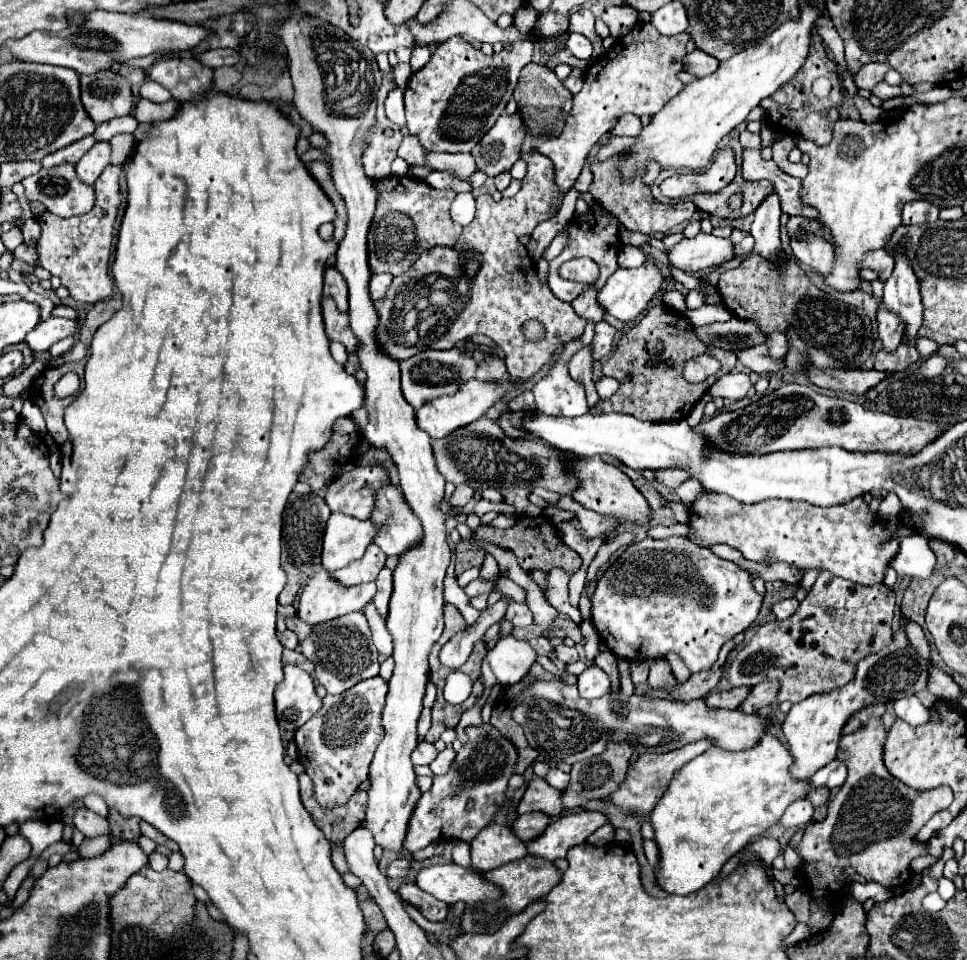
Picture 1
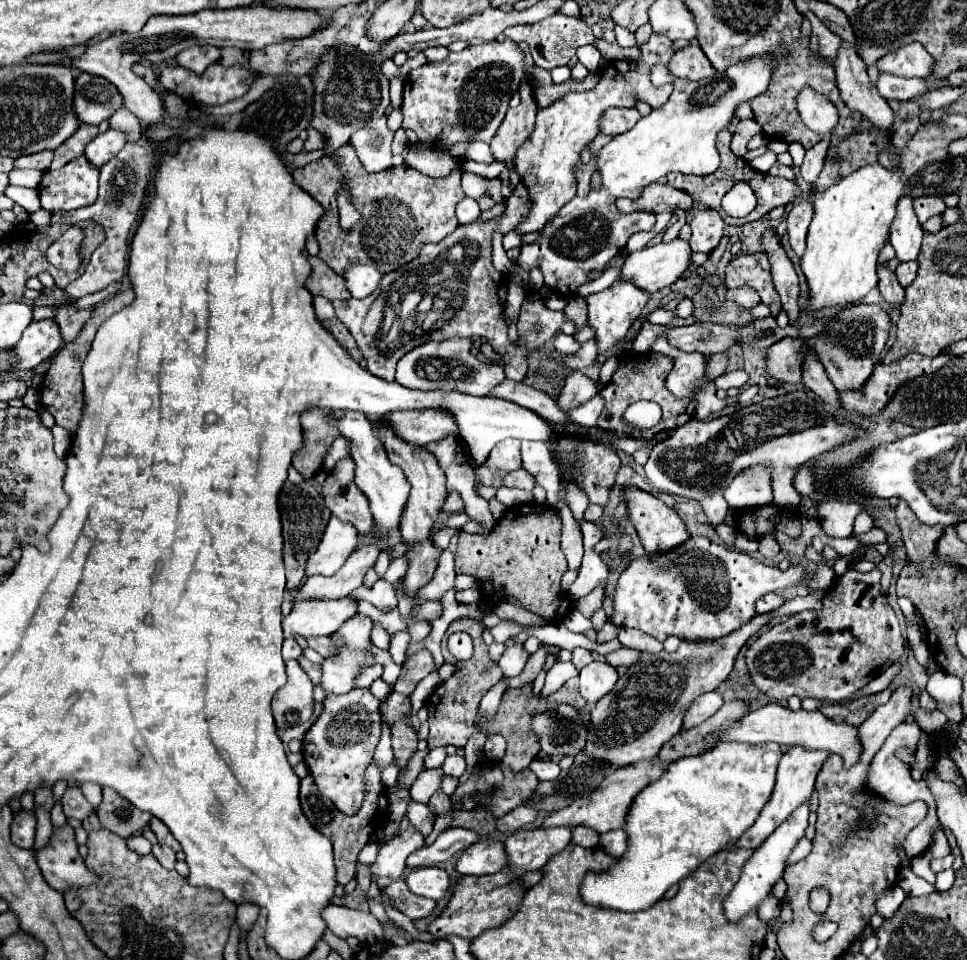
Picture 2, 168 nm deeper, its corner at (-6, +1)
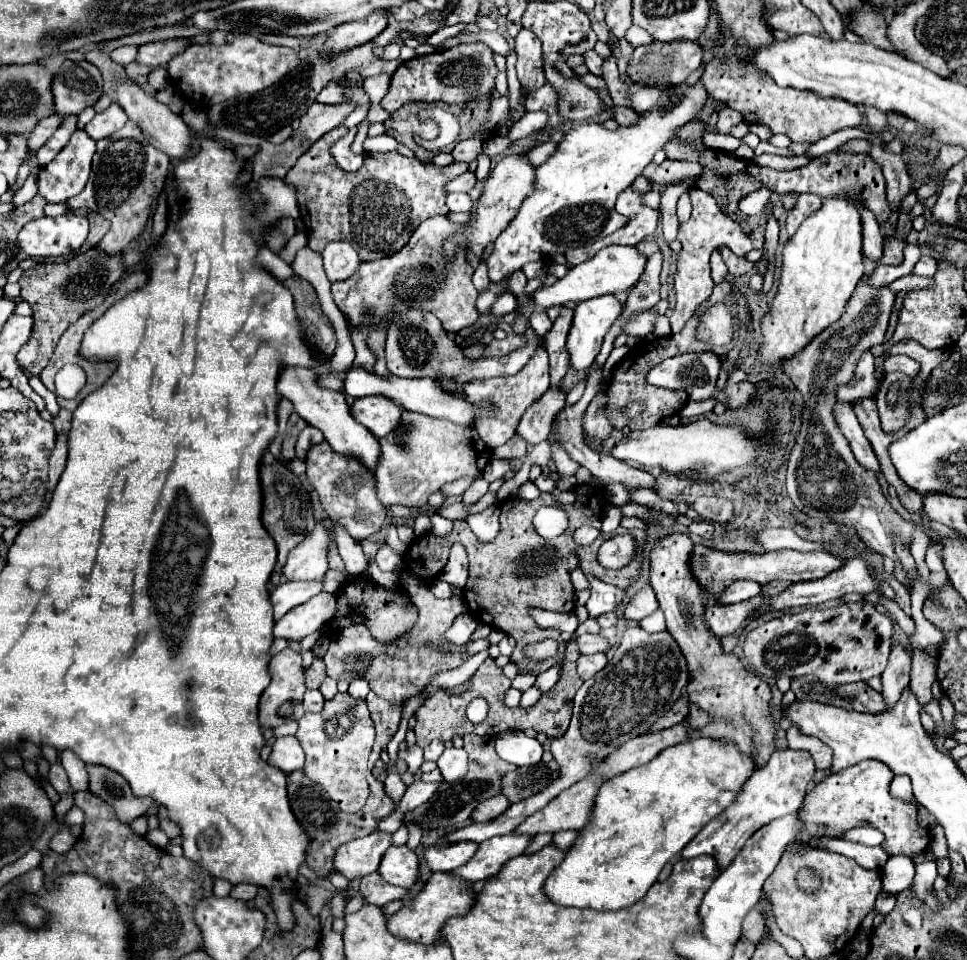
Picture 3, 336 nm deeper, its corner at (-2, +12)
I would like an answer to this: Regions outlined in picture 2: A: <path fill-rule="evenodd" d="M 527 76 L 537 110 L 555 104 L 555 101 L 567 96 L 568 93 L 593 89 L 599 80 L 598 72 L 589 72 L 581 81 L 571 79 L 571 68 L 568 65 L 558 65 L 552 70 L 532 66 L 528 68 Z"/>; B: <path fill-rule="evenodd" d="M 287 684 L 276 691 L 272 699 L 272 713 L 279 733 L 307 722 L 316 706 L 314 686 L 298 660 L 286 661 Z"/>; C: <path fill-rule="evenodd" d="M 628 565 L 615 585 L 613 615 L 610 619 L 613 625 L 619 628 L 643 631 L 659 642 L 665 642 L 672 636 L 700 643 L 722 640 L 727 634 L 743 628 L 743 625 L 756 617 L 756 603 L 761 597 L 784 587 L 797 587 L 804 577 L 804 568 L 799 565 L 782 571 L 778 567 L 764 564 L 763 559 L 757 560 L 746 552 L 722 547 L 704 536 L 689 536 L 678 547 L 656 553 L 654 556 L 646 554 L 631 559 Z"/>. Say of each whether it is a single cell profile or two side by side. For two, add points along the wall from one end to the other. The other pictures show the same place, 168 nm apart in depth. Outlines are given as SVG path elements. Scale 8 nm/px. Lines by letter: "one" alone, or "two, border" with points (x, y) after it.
A: two, border (549, 70), (550, 78), (554, 82), (558, 83), (568, 78), (570, 79)
B: one
C: one

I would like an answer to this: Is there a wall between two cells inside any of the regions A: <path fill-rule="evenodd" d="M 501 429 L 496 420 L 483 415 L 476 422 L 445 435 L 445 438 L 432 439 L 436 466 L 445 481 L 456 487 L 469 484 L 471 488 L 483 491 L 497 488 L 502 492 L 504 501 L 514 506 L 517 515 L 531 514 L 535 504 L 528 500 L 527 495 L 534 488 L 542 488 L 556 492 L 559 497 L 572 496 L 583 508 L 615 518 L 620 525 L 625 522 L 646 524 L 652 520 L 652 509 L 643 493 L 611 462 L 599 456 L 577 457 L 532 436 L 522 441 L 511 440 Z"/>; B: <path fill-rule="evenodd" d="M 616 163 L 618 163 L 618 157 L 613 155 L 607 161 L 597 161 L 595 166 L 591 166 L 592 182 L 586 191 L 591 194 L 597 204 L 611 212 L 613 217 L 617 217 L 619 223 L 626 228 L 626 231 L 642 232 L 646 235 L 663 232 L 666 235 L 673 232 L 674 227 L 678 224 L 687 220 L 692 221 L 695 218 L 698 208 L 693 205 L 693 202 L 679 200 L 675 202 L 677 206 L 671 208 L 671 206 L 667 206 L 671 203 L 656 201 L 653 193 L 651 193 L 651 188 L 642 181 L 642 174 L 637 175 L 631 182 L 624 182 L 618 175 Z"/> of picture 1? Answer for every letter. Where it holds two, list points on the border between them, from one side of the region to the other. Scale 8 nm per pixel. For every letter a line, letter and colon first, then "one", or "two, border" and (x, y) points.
A: two, border (580, 458), (571, 466), (579, 481), (579, 484), (571, 493), (572, 495)
B: one

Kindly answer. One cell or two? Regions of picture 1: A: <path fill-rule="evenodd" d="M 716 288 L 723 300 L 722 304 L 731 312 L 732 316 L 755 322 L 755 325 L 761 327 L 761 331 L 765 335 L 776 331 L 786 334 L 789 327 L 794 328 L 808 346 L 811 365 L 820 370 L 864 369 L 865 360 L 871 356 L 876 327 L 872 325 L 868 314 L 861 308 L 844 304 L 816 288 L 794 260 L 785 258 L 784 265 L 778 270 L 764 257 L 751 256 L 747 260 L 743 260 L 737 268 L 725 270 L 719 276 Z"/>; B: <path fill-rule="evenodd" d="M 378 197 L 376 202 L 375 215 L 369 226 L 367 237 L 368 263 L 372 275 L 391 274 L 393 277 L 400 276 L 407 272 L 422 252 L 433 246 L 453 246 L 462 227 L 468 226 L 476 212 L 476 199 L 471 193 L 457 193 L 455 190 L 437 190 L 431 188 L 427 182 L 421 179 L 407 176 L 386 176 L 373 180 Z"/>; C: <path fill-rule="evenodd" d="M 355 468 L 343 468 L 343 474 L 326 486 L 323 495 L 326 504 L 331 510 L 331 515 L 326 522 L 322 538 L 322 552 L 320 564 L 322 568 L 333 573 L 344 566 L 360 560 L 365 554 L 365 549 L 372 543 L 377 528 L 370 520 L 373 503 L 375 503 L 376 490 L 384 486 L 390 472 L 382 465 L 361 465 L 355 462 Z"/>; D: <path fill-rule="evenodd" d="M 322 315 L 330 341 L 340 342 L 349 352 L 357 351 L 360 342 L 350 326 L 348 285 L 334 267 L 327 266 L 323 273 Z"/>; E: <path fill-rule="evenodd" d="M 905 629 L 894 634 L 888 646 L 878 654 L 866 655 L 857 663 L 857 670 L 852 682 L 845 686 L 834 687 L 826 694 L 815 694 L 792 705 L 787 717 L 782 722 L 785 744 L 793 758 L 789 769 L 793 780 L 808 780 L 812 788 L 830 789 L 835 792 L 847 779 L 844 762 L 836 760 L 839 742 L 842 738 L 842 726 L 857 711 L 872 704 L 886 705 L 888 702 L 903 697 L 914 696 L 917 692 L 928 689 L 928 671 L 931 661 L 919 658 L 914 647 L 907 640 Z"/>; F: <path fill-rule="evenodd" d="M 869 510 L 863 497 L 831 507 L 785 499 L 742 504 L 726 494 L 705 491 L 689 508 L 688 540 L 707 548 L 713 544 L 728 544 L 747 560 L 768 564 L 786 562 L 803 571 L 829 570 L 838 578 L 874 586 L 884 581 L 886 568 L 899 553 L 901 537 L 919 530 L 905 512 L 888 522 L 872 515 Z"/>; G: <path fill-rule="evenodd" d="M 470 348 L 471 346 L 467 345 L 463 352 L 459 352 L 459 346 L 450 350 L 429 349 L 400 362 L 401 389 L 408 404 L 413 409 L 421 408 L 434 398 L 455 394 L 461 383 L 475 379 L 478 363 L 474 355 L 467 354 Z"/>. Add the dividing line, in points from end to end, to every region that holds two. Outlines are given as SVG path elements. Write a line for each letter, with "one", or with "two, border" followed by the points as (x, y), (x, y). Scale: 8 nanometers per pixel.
A: one
B: two, border (458, 193), (450, 202), (449, 215), (462, 226)
C: two, border (332, 513), (339, 512), (353, 515), (359, 519), (369, 519)
D: two, border (322, 299), (328, 296), (340, 311), (347, 312)
E: two, border (835, 759), (833, 758), (817, 769), (808, 779)
F: one
G: one

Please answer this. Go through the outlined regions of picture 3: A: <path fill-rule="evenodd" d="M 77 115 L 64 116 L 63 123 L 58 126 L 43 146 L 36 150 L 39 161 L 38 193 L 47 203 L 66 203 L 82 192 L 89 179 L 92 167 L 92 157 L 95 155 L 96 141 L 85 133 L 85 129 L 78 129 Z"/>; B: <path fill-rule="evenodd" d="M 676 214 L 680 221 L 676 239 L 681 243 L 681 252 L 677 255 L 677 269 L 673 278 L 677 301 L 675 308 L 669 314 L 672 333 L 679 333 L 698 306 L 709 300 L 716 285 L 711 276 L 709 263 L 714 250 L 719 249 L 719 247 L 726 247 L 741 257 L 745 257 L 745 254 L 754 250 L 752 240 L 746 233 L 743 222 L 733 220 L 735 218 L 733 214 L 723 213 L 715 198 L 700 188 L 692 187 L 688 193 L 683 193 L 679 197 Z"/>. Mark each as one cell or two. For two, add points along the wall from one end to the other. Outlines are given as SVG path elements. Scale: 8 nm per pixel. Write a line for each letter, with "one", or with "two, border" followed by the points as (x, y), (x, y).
A: two, border (78, 129), (54, 156), (40, 167)
B: two, border (688, 192), (691, 211), (689, 216), (680, 223)

